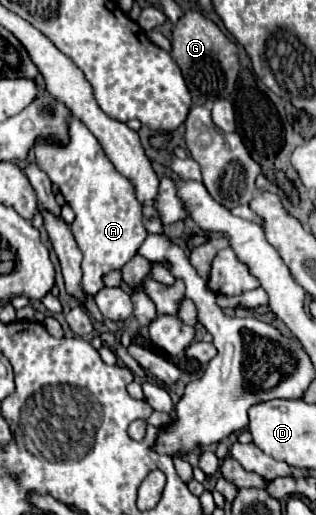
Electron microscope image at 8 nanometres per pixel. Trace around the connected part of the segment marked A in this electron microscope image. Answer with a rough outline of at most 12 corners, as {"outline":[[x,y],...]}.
{"outline":[[76,118],[38,140],[38,166],[74,210],[82,290],[138,252],[134,188]]}

